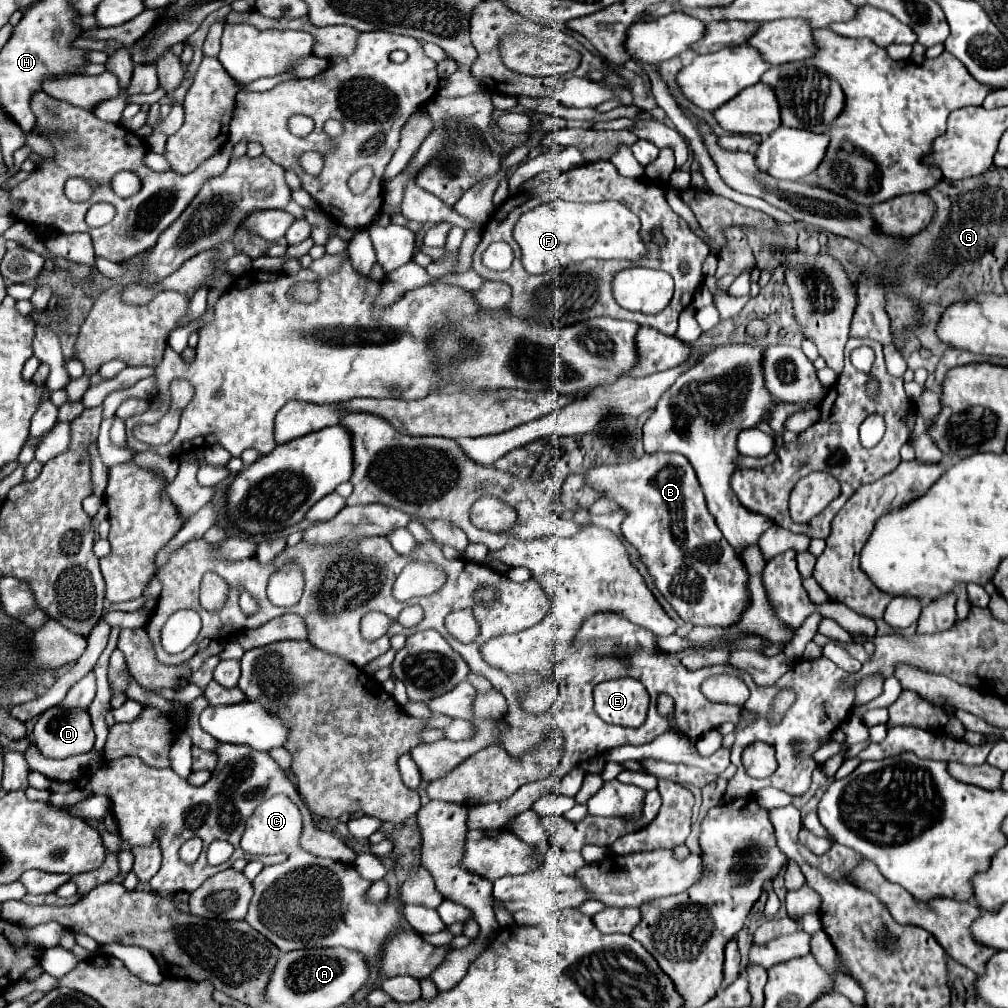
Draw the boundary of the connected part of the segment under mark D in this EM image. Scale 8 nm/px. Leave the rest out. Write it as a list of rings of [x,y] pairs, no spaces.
[[[62,707],[46,709],[34,727],[34,743],[52,759],[66,759],[88,753],[94,747],[94,731],[90,715],[82,711],[60,711]]]

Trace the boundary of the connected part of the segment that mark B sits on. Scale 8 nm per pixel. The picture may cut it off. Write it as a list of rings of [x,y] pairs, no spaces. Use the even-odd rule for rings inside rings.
[[[654,453],[626,465],[594,467],[586,483],[628,511],[621,535],[638,549],[656,587],[686,623],[732,627],[742,619],[750,605],[748,569],[710,515],[698,477],[684,455]]]

